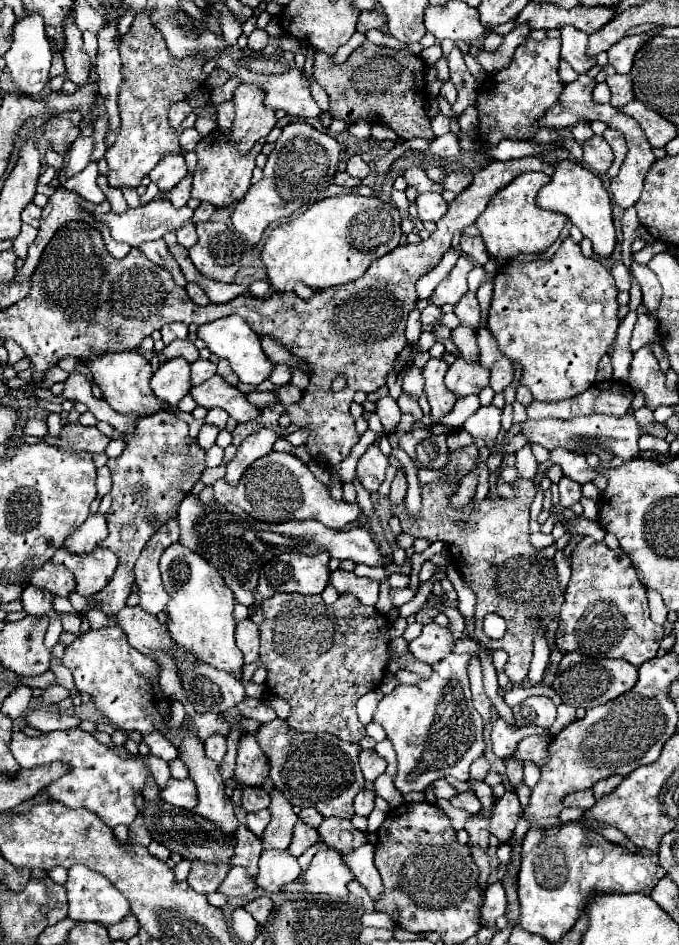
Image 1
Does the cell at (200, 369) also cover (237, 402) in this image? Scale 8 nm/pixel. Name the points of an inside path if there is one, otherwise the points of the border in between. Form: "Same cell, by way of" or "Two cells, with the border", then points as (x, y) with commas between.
Two cells, with the border (192, 386), (200, 385), (201, 383), (203, 383), (203, 381), (211, 379), (211, 377), (214, 377), (216, 374)

